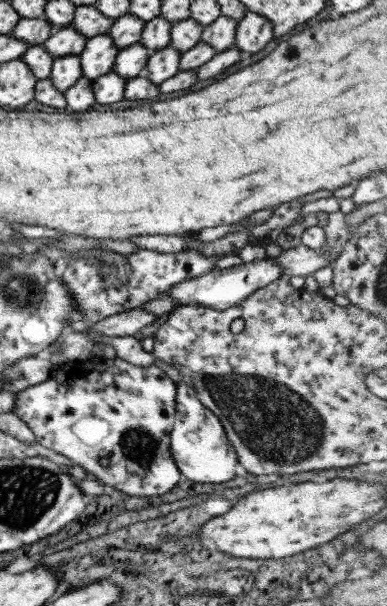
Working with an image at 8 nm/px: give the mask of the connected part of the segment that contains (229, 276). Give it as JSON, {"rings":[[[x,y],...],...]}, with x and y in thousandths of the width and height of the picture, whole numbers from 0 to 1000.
{"rings":[[[680,426],[649,434],[623,434],[605,441],[576,444],[545,444],[545,447],[499,457],[491,462],[473,462],[447,472],[432,482],[434,488],[457,500],[473,503],[530,503],[545,510],[592,510],[612,503],[638,488],[646,488],[659,479],[685,474],[685,470],[716,462],[726,455],[726,441],[708,434],[711,427]]]}

